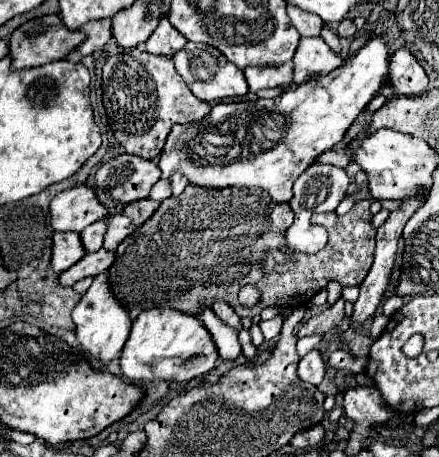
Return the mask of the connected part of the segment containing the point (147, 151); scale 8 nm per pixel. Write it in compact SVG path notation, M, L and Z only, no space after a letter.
M129 49L111 57L103 65L103 105L109 125L117 141L129 155L155 159L175 123L191 123L203 119L211 105L197 99L181 75L175 71L173 59L149 55L141 49Z

